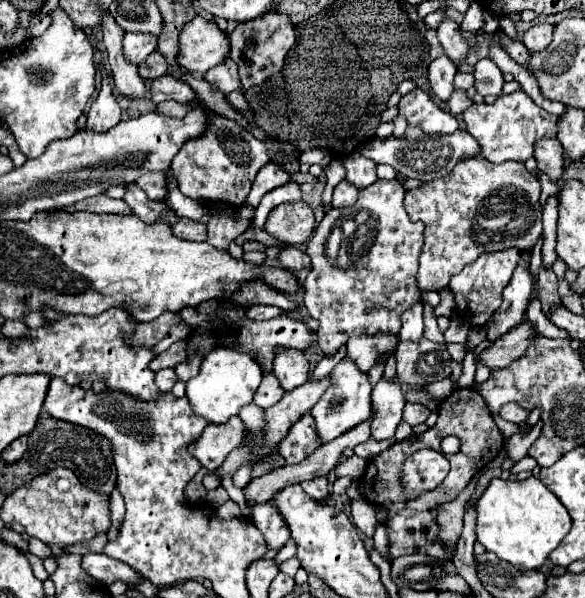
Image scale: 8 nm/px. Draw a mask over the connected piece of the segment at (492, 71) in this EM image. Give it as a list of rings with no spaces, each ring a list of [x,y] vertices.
[[[482,58],[476,64],[474,76],[476,76],[474,88],[478,90],[478,94],[482,94],[482,96],[488,96],[488,94],[500,96],[502,86],[504,86],[504,78],[502,78],[500,68],[490,58]]]

